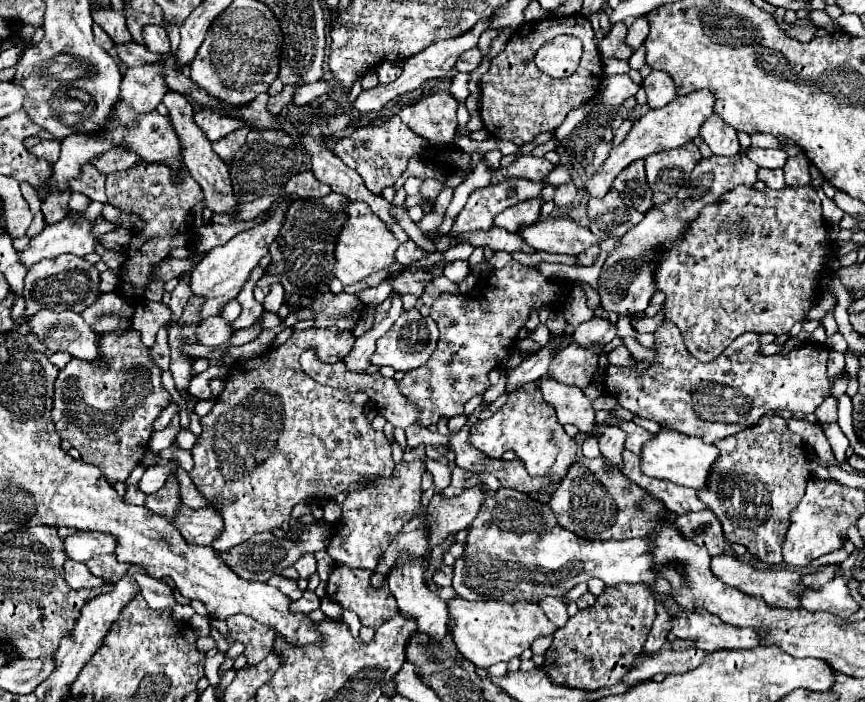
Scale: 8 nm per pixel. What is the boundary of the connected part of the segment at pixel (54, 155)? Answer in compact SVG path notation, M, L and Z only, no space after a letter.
M43 139L39 145L31 147L29 151L41 159L47 159L49 163L55 163L59 159L59 147L61 143L57 139Z

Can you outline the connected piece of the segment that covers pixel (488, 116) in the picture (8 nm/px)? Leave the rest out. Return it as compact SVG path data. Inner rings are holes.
M581 13L569 17L549 17L543 21L529 21L517 27L507 41L503 53L491 61L491 69L481 77L481 119L485 129L497 137L523 145L533 141L539 133L557 129L573 107L591 101L603 79L603 61L595 45L591 23ZM551 33L571 33L583 41L583 57L577 71L565 79L553 79L539 71L533 63L537 49L551 37Z

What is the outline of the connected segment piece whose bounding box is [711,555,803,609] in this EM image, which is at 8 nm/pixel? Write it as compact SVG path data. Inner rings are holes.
M717 555L711 559L711 571L721 579L723 583L737 587L739 591L745 591L745 595L753 595L769 603L771 607L783 607L783 609L799 609L801 607L801 593L795 591L797 583L801 581L801 575L789 569L755 569L745 559L737 555ZM793 585L793 587L791 587Z

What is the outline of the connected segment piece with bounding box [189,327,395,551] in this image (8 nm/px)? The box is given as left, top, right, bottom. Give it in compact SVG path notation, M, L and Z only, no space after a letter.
M337 327L293 331L283 345L271 347L267 353L253 359L235 361L229 367L223 393L217 397L213 411L201 419L203 433L191 451L195 467L189 473L195 487L225 519L225 531L217 537L217 543L213 543L215 551L227 551L253 533L281 529L281 525L291 519L291 509L305 499L333 501L339 493L361 491L371 487L377 479L393 477L395 462L391 445L385 433L375 431L371 419L365 415L369 397L363 391L347 393L345 389L313 383L299 365L299 355L309 347L315 347L323 361L335 363L353 349L355 341L357 337L351 331L341 331Z

